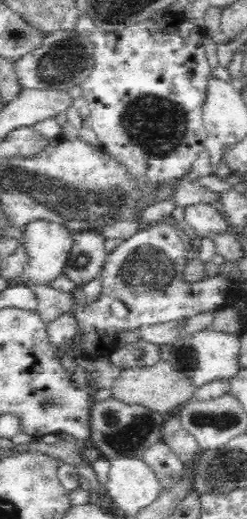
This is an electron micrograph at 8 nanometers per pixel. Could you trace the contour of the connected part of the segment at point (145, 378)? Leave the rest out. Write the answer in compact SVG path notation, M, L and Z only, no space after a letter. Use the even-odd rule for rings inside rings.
M158 360L154 365L126 367L115 379L112 394L122 400L141 403L163 415L169 415L171 410L178 408L199 389L200 384L196 384L188 374L177 370L170 362Z

